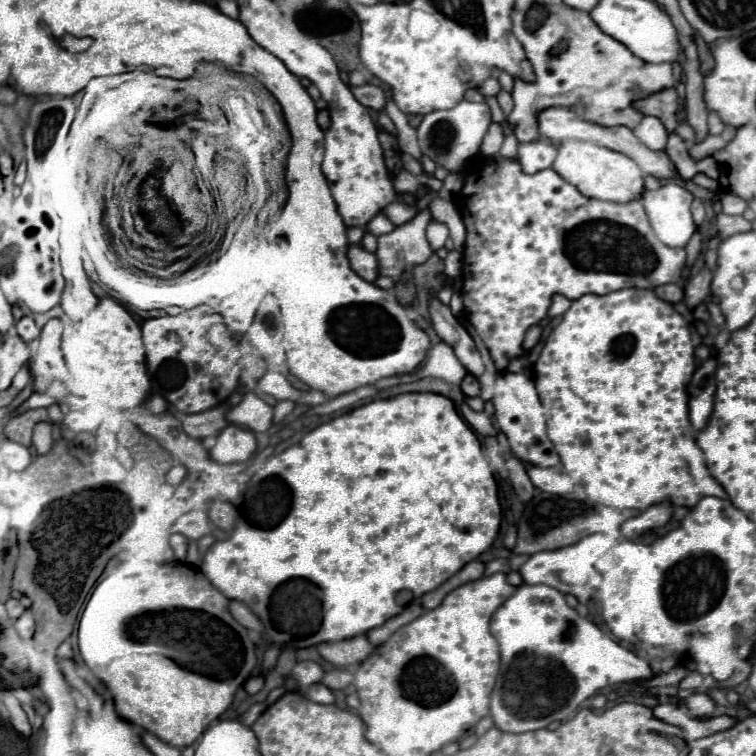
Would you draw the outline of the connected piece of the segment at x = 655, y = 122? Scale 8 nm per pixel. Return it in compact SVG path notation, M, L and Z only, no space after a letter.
M643 116L639 126L633 130L633 134L649 148L649 150L665 150L667 134L665 126L659 124L659 118L653 116Z

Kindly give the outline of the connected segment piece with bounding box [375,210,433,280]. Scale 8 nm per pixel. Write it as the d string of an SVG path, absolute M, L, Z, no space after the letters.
M423 210L413 220L403 226L397 226L393 232L379 236L377 258L379 258L379 272L381 276L389 276L397 280L405 270L419 266L429 260L433 254L427 238L425 228L431 222L429 210Z

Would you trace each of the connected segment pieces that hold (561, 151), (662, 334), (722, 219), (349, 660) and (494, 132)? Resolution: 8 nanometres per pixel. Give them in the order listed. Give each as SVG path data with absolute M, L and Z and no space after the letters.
M565 140L557 146L557 158L553 162L553 170L573 184L583 196L609 200L615 204L623 204L635 198L641 198L643 186L643 172L639 166L625 154L609 150L605 146L597 146L591 142L579 142L579 140Z
M625 288L617 292L609 292L603 296L597 294L585 294L577 300L571 302L571 308L563 314L561 322L553 328L549 334L541 356L533 364L533 382L543 406L543 414L547 420L547 436L555 444L555 450L561 458L563 470L573 478L575 484L583 486L591 502L605 504L617 510L645 510L651 504L657 504L661 500L673 500L675 506L687 506L691 508L701 500L701 496L727 496L723 486L709 474L705 458L701 448L695 442L695 430L689 422L689 394L687 394L687 384L695 372L695 346L691 344L691 334L689 334L689 324L687 320L673 308L673 304L661 300L655 296L653 290L643 290L643 288Z
M717 214L717 228L719 228L719 236L733 236L737 232L749 232L751 230L751 222L745 220L743 216L727 216L727 214Z
M355 636L353 640L343 640L337 644L319 644L317 650L327 662L335 666L349 666L363 662L373 652L373 644L367 636Z
M491 122L485 138L483 138L483 146L481 146L481 156L493 156L499 152L501 142L505 140L505 124L503 122Z

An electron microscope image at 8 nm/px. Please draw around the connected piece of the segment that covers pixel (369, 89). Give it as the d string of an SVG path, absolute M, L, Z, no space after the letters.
M363 84L359 88L353 88L353 94L357 96L357 100L361 100L361 104L365 104L367 108L373 110L385 110L387 104L387 96L379 86L373 84Z

